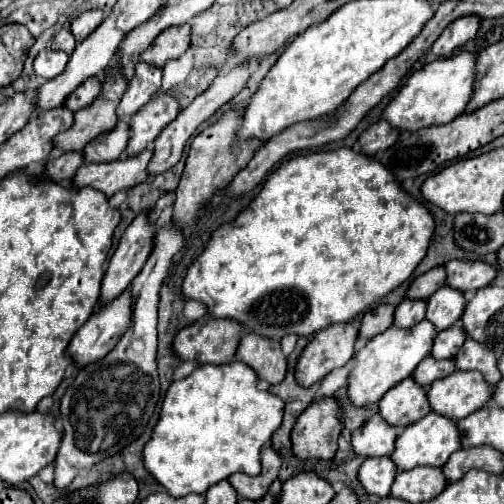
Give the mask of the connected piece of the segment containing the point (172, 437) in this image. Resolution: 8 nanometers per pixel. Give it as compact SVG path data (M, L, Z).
M231 362L221 366L199 366L187 378L177 380L169 386L151 440L143 448L143 466L173 498L187 494L205 494L209 486L229 478L235 472L257 476L261 470L259 452L271 438L271 434L279 428L281 420L281 398L275 398L269 392L261 392L257 388L257 376L247 364Z

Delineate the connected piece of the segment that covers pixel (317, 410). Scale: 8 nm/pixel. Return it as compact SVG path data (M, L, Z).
M321 398L319 402L309 404L309 408L297 418L293 430L291 430L291 452L299 460L329 460L333 458L337 450L337 438L341 434L341 422L339 422L339 406L333 398Z

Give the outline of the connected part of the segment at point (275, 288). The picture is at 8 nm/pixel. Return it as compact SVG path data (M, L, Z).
M339 148L339 150L329 150L329 152L311 152L307 156L295 156L285 160L263 184L261 192L251 200L249 206L245 206L235 220L221 224L205 244L205 250L191 262L187 276L183 278L181 284L181 294L187 300L197 300L205 304L207 314L211 318L229 318L237 320L243 324L245 332L259 334L263 338L275 338L281 340L287 334L297 334L297 336L311 336L313 332L327 328L331 324L343 324L355 318L357 314L365 312L369 306L373 306L377 300L381 300L385 294L401 286L417 268L421 258L427 252L431 234L433 234L433 218L425 206L415 202L409 194L403 192L395 176L375 158L369 158L361 152L349 150L349 148Z

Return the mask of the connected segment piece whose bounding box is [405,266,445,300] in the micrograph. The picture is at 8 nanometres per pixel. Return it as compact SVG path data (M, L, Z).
M433 268L425 274L421 274L419 278L415 278L409 286L409 290L405 292L405 298L423 298L427 300L431 294L435 294L435 290L439 290L445 284L445 268Z

